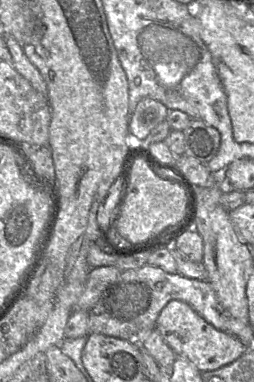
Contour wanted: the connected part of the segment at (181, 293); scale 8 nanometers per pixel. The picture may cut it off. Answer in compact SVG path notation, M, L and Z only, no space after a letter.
M147 263L140 268L119 272L115 280L102 287L95 301L86 309L90 333L112 336L134 345L142 345L155 329L161 310L171 300L186 302L208 323L233 335L230 331L232 316L220 304L207 280L187 278L179 273L171 274Z

